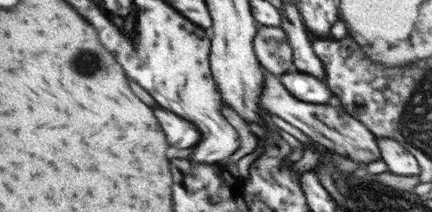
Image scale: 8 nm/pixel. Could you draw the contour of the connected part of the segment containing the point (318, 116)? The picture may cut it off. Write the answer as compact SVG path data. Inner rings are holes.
M266 71L265 90L261 94L261 101L271 114L276 114L282 120L286 120L296 126L309 138L324 145L330 152L338 153L352 161L370 163L381 158L381 152L377 143L377 136L372 134L362 122L348 114L342 106L331 104L314 104L294 98L279 80L278 75Z

